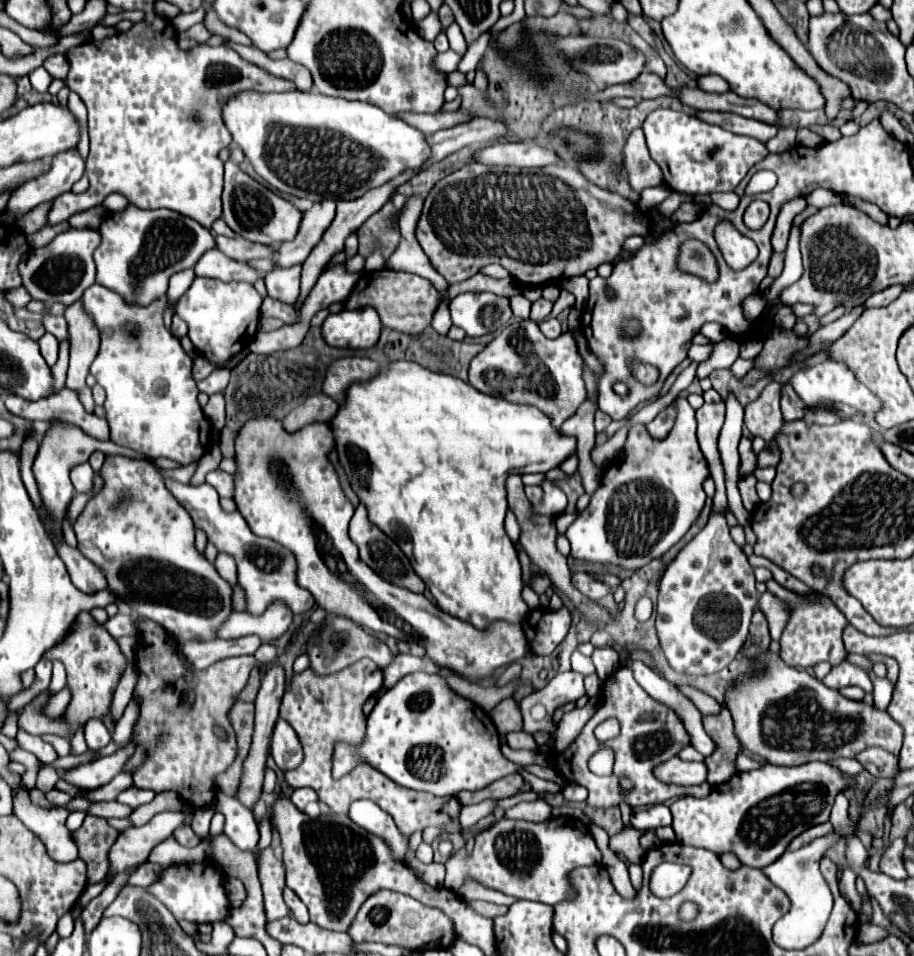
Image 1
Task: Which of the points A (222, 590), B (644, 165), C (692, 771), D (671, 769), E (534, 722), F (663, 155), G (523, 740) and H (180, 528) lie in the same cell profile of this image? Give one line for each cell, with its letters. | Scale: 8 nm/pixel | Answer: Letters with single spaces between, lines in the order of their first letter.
A H
B
C D
E
F
G

